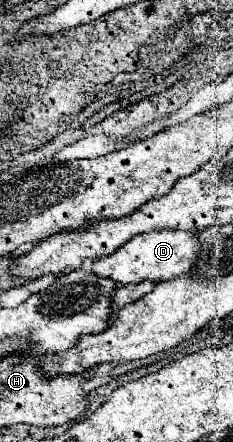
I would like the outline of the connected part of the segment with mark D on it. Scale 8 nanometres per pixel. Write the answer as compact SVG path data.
M163 229L163 231L151 231L151 233L143 233L143 235L129 239L113 255L95 261L91 271L99 277L107 277L121 285L141 283L145 279L149 279L153 283L161 283L161 281L171 281L173 277L187 273L191 269L191 265L197 261L197 257L199 257L197 233Z

